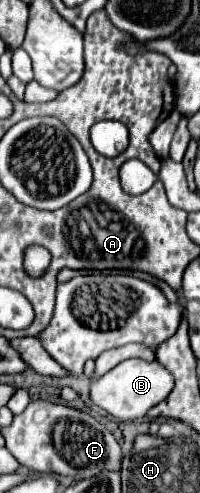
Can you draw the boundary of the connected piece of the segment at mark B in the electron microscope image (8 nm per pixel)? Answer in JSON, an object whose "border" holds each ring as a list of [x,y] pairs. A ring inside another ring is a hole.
{"border":[[[127,359],[91,383],[91,399],[105,413],[123,421],[131,421],[143,417],[151,407],[161,403],[171,393],[171,389],[173,389],[173,375],[161,363]]]}

